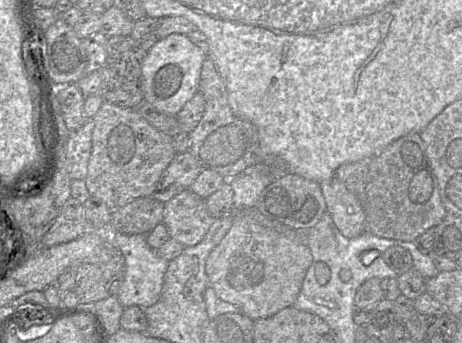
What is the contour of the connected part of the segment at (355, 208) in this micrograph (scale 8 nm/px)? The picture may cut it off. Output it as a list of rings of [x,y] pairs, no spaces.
[[[336,177],[321,183],[326,208],[335,225],[346,238],[365,231],[365,212],[360,200]]]

